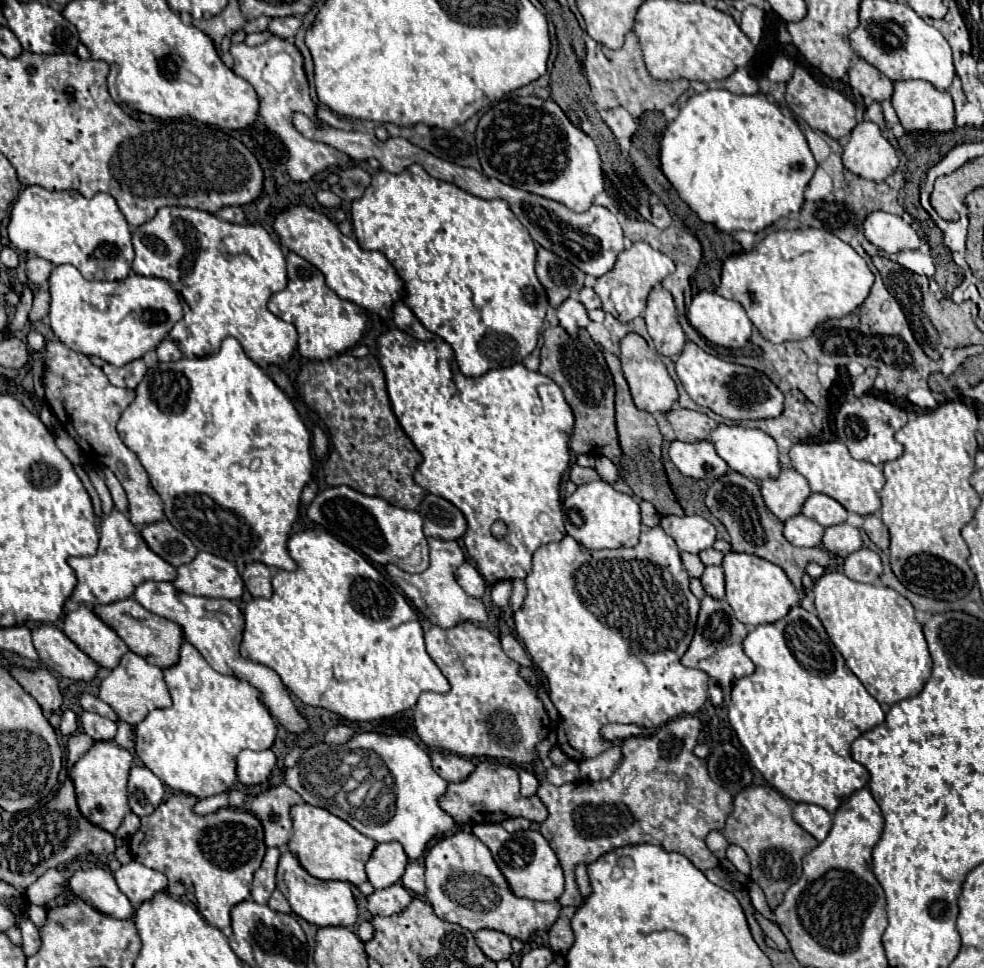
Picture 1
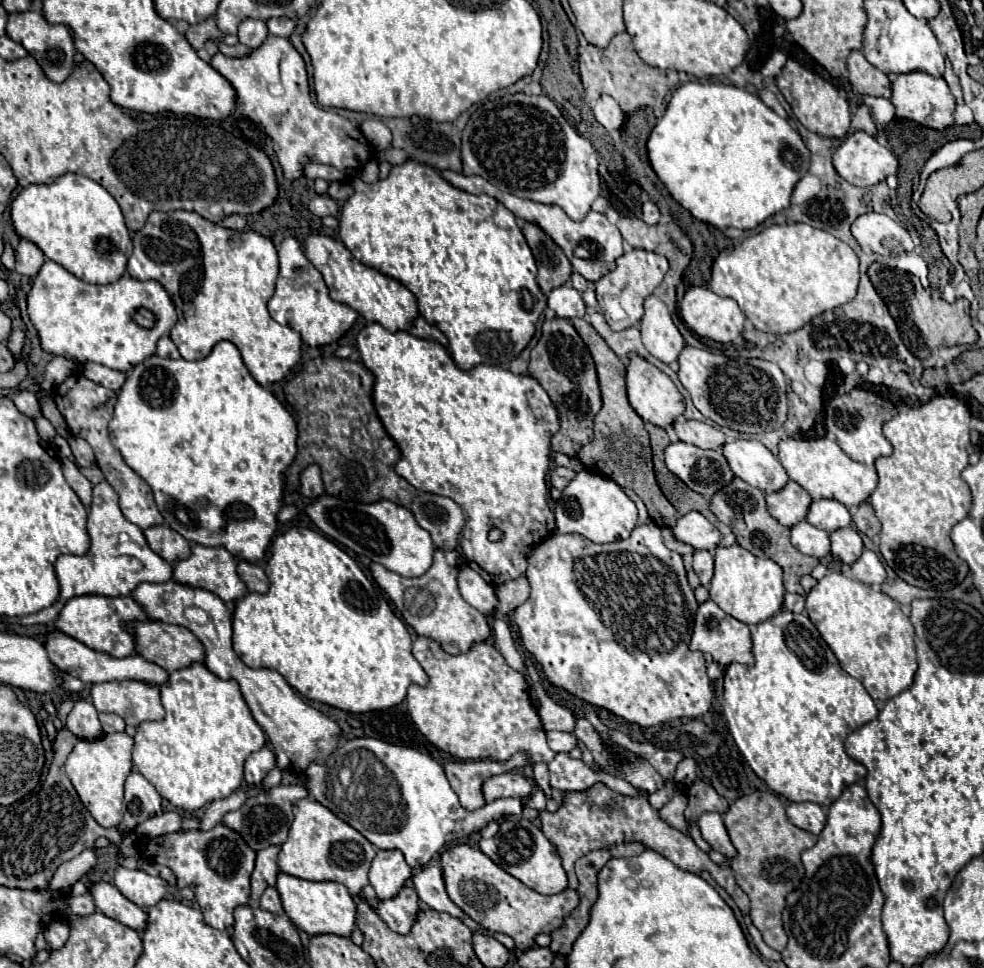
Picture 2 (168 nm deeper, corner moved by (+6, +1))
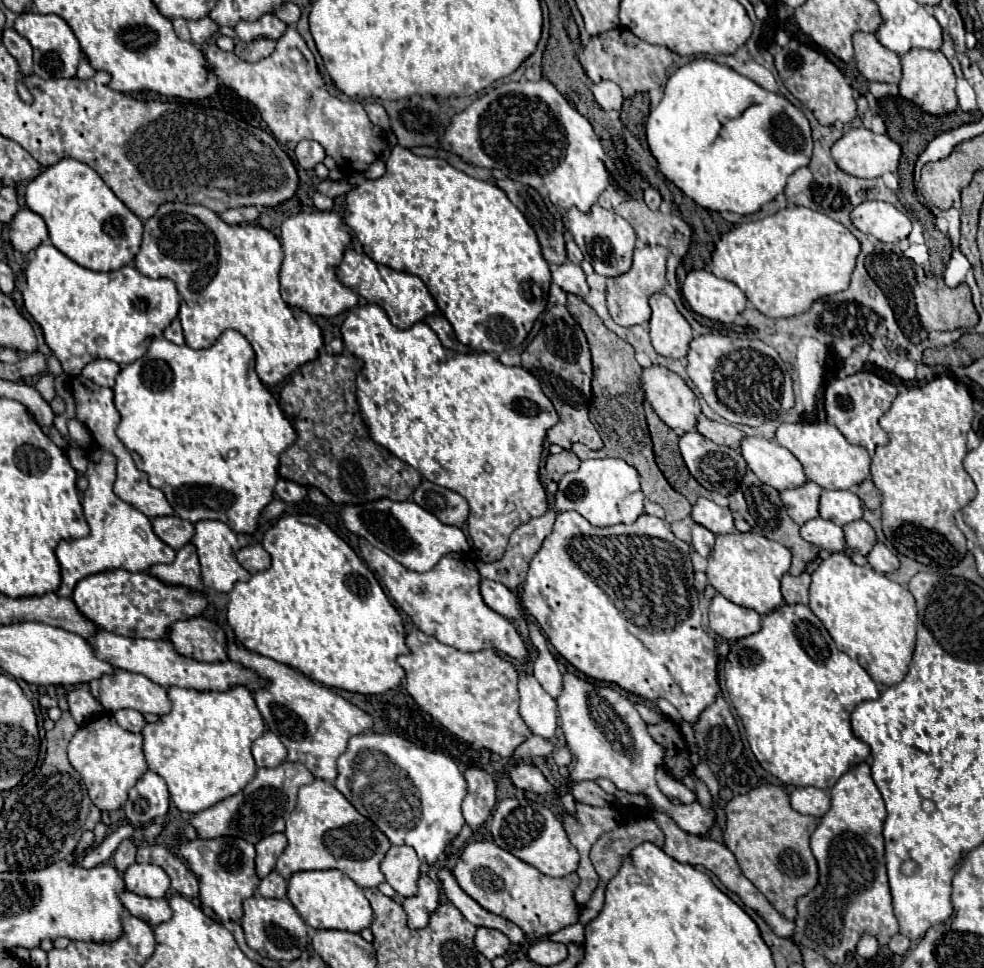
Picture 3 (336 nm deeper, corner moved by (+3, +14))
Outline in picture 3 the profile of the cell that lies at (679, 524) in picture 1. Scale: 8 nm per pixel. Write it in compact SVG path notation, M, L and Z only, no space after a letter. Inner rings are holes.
M700 498L690 512L692 520L700 526L706 526L714 534L730 534L734 532L734 518L728 508L714 504L712 500Z

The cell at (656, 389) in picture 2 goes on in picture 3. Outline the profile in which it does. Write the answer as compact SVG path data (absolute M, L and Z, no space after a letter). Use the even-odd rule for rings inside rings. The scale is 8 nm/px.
M654 364L642 370L640 386L646 402L650 402L652 410L664 424L668 424L672 430L682 428L684 432L696 428L700 404L696 394L678 374Z

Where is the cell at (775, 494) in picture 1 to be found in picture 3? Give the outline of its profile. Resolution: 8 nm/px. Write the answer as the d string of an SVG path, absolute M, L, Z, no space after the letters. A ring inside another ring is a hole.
M806 482L804 486L784 490L780 494L780 498L782 498L790 518L796 524L804 524L804 522L808 522L808 520L818 516L820 492L822 492L822 488L816 482Z

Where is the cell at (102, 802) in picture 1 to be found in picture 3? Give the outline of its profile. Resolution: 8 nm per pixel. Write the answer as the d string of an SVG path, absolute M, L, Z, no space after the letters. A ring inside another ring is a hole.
M102 714L80 726L68 746L68 760L82 776L92 802L104 812L122 808L128 798L128 790L148 768L142 754L142 736L120 728L112 714Z

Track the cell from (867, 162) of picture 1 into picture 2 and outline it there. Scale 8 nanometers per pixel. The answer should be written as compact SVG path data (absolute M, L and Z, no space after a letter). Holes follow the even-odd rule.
M863 131L847 135L833 153L833 165L847 183L857 187L873 187L899 169L897 157Z

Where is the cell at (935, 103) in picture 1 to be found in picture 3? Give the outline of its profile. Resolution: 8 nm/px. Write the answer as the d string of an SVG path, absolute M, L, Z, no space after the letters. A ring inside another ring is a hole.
M912 48L906 56L902 56L902 80L900 80L900 96L914 102L916 106L920 106L924 112L934 114L934 116L942 116L942 114L950 114L958 108L958 98L956 98L956 76L954 70L950 66L950 62L946 60L946 56L938 50L920 50L920 48Z

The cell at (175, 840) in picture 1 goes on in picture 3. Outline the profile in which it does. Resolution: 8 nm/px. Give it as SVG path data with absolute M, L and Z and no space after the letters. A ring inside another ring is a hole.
M194 838L188 842L178 842L176 854L186 860L188 868L198 878L202 904L212 908L222 920L240 920L242 900L250 898L260 884L260 878L254 870L254 844L242 838Z

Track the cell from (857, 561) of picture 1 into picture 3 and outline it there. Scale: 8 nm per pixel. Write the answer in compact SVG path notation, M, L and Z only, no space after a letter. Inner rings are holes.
M876 542L874 548L870 550L870 554L868 554L866 558L868 558L868 564L870 564L876 572L882 572L882 574L894 572L894 570L900 566L898 558L896 558L882 542Z

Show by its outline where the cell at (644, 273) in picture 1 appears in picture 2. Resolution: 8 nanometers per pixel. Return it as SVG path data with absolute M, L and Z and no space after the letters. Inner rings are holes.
M631 249L629 253L621 255L617 259L615 271L611 271L609 275L605 275L603 279L599 279L595 283L599 311L605 315L607 323L613 331L623 331L627 327L635 327L641 321L643 301L647 295L651 295L655 291L655 287L659 287L667 269L669 269L669 263L663 255L649 253L643 249Z

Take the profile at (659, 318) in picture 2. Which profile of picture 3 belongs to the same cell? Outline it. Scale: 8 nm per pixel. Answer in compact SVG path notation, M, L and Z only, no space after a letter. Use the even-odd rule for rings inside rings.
M656 292L650 296L650 308L650 340L654 350L666 358L686 356L692 328L676 304L664 292Z

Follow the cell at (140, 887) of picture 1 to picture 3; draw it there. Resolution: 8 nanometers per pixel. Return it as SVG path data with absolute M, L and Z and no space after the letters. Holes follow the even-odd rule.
M134 862L124 870L124 882L126 890L138 894L138 896L148 896L148 898L164 898L168 888L170 888L170 878L168 874L156 866L156 864L138 864Z

